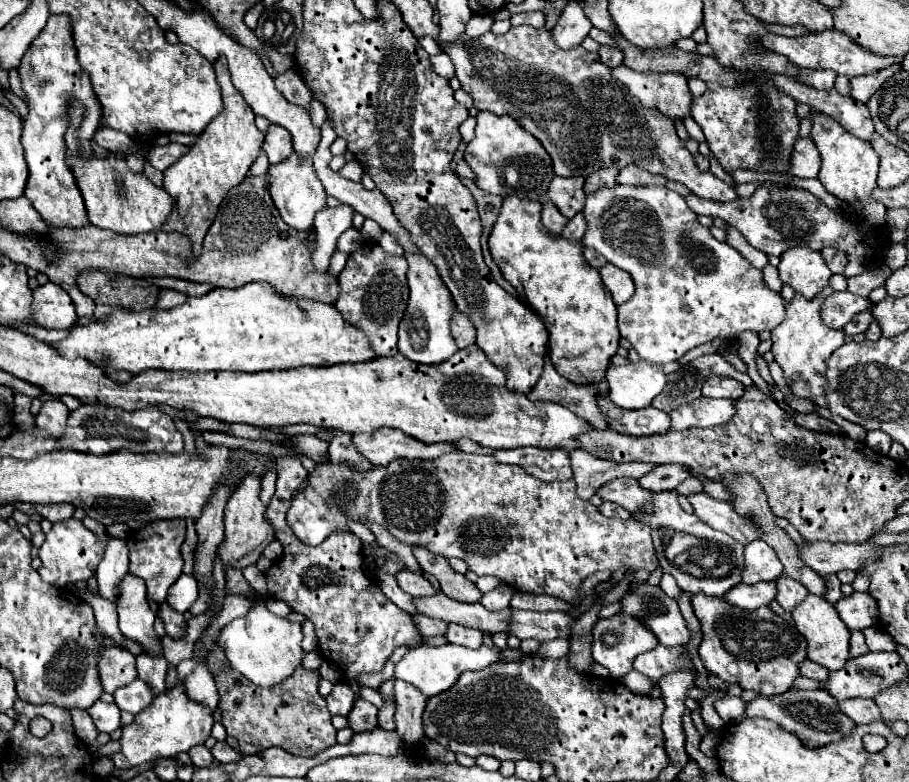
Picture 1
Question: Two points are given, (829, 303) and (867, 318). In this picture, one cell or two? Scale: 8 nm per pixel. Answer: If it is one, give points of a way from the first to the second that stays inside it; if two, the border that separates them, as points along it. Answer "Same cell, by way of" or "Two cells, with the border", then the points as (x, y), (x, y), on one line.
Two cells, with the border (843, 330), (845, 328), (845, 325), (848, 325), (851, 322), (851, 319), (855, 315), (857, 315), (857, 313), (862, 313), (863, 311), (870, 310)

